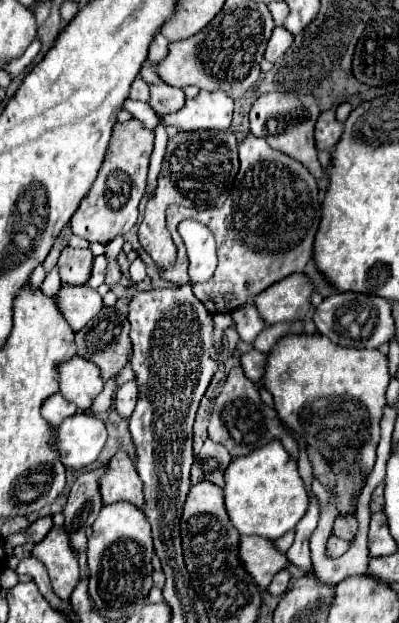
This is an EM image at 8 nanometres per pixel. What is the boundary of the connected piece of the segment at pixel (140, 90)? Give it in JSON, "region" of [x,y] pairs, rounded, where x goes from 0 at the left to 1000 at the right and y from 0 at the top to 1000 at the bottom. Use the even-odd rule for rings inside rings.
{"region":[[[336,127],[336,133],[331,133],[331,143],[326,143],[326,149],[321,149],[321,156],[326,159],[341,159],[341,162],[371,162],[371,143],[366,143],[366,133],[356,130],[356,127]]]}

